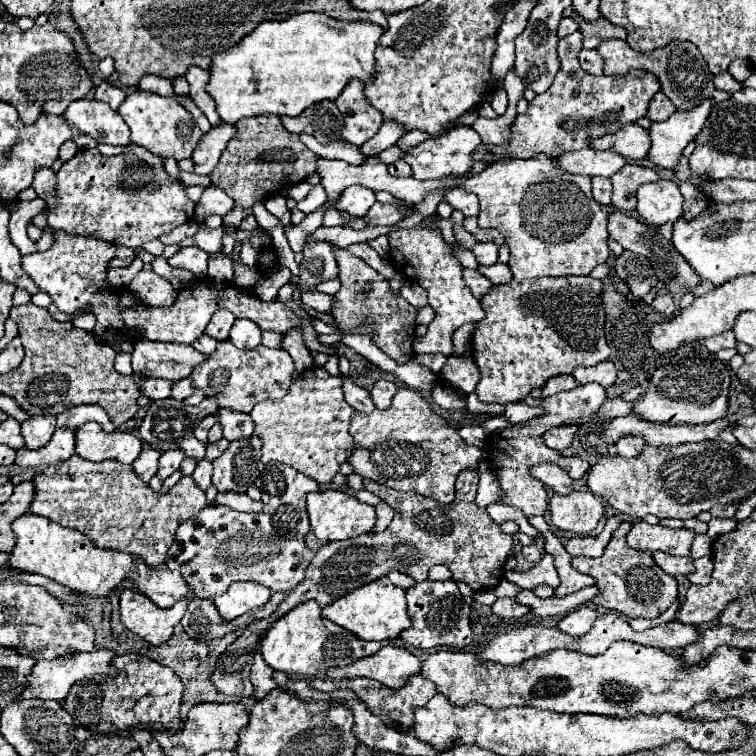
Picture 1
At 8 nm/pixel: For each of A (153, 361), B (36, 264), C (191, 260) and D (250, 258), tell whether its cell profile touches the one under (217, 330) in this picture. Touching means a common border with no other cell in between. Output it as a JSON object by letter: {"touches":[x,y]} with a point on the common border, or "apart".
{"A":"apart","B":{"touches":[215,312]},"C":"apart","D":"apart"}

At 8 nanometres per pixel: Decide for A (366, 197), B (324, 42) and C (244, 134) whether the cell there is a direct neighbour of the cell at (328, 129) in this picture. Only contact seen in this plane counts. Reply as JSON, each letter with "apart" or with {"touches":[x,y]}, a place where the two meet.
{"A":"apart","B":{"touches":[306,108]},"C":{"touches":[285,127]}}

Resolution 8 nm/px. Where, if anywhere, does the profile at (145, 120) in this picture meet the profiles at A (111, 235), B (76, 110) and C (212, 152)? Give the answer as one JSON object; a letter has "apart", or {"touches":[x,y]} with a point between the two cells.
{"A":{"touches":[147,150]},"B":{"touches":[125,124]},"C":{"touches":[198,144]}}

